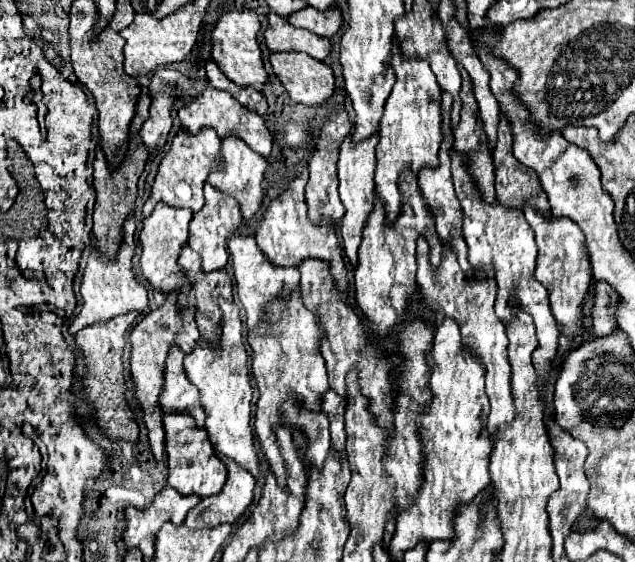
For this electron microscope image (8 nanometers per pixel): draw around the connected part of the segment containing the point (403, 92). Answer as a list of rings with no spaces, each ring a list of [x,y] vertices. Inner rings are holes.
[[[393,37],[393,57],[389,57],[389,65],[395,71],[395,85],[385,103],[383,117],[379,121],[379,145],[377,145],[377,169],[375,169],[375,193],[385,201],[387,221],[395,221],[401,209],[401,193],[397,189],[397,181],[401,171],[411,169],[419,173],[421,167],[437,167],[437,153],[441,145],[441,89],[429,63],[425,59],[415,57],[413,61],[405,61],[401,57],[401,47],[397,37]]]

